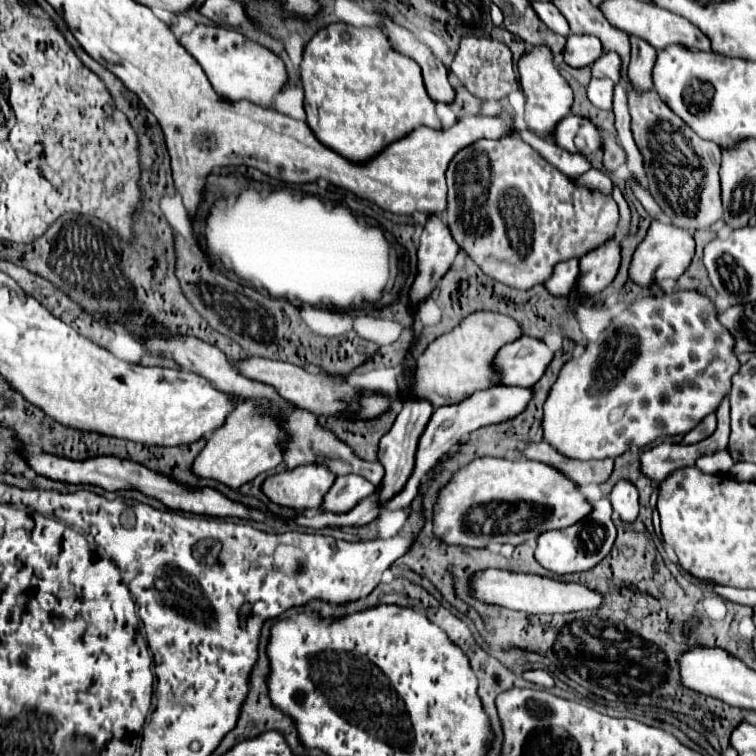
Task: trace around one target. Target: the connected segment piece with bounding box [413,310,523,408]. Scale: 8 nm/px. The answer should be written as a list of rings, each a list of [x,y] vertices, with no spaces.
[[[473,312],[461,320],[451,332],[433,340],[427,350],[417,358],[413,392],[433,402],[435,408],[465,400],[477,390],[499,386],[501,376],[495,368],[495,356],[501,346],[521,338],[521,326],[513,318],[499,312]]]

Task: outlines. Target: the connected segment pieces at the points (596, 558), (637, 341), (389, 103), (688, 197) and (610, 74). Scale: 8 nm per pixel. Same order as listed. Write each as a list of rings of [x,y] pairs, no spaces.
[[[601,498],[601,500],[593,502],[591,514],[587,514],[577,524],[573,524],[565,530],[551,530],[551,532],[541,534],[537,540],[535,558],[543,568],[547,568],[555,574],[583,572],[583,570],[593,568],[597,562],[601,562],[609,554],[609,550],[615,542],[615,532],[617,530],[611,520],[611,504],[607,498]]]
[[[673,292],[673,294],[663,294],[663,296],[649,296],[645,294],[641,300],[629,304],[621,318],[615,320],[615,324],[611,324],[597,342],[591,342],[585,352],[579,358],[573,358],[569,364],[565,364],[565,368],[559,372],[557,382],[553,384],[549,398],[545,402],[545,416],[543,416],[543,440],[549,442],[559,454],[567,456],[567,458],[577,458],[577,460],[601,460],[601,458],[617,458],[621,456],[625,450],[637,446],[643,448],[649,442],[655,442],[657,438],[665,438],[665,436],[673,436],[673,434],[687,434],[689,430],[693,430],[709,412],[713,412],[719,402],[727,396],[727,392],[731,390],[731,376],[739,370],[739,360],[733,352],[733,336],[719,324],[717,320],[717,310],[713,306],[713,302],[707,296],[701,296],[697,292]]]
[[[329,24],[319,30],[305,46],[301,62],[301,80],[305,86],[305,112],[307,124],[321,144],[331,146],[343,158],[351,162],[369,162],[381,154],[391,142],[405,138],[419,126],[441,128],[435,114],[435,102],[429,98],[421,70],[411,58],[403,58],[393,52],[387,36],[381,28],[355,28],[351,24]]]
[[[629,90],[629,110],[631,110],[631,130],[635,136],[635,142],[645,158],[645,170],[649,180],[649,192],[655,198],[655,202],[665,212],[667,220],[683,230],[701,230],[709,228],[723,216],[721,208],[721,184],[719,184],[719,166],[721,166],[721,148],[709,140],[699,138],[695,132],[687,128],[687,124],[675,116],[665,102],[657,96],[655,90],[647,94],[637,94]]]
[[[605,52],[593,66],[593,78],[611,78],[615,84],[621,80],[621,56],[617,52]]]

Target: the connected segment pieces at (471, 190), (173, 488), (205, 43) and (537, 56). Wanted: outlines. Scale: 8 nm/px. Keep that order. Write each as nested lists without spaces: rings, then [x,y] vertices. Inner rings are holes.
[[[505,136],[501,140],[483,138],[481,142],[473,142],[465,150],[457,152],[457,158],[453,158],[447,168],[449,206],[445,218],[451,236],[489,278],[521,290],[543,284],[553,274],[553,266],[557,262],[581,258],[617,232],[619,210],[615,200],[587,188],[573,186],[569,180],[571,178],[551,166],[521,138]],[[501,262],[511,266],[513,272],[517,270],[517,274],[513,274],[513,278],[499,278]]]
[[[27,452],[27,456],[29,456],[27,458],[29,466],[37,474],[41,474],[45,478],[51,478],[51,480],[61,480],[61,482],[69,482],[69,484],[93,484],[93,486],[99,486],[99,488],[103,488],[107,492],[139,490],[141,494],[163,502],[171,510],[185,510],[185,512],[193,512],[193,514],[239,516],[239,518],[249,518],[249,520],[257,520],[257,522],[263,522],[267,518],[265,512],[249,510],[239,502],[231,502],[219,490],[213,490],[213,488],[185,490],[185,486],[179,486],[171,478],[165,478],[163,474],[157,474],[157,472],[137,464],[137,462],[131,462],[131,460],[121,460],[121,458],[115,458],[115,456],[97,456],[97,458],[83,460],[83,462],[75,462],[75,460],[59,458],[59,456],[53,456],[53,454],[31,454],[31,452]]]
[[[197,24],[191,34],[179,38],[181,46],[201,64],[215,92],[229,100],[249,100],[257,106],[267,108],[273,96],[287,82],[287,72],[271,50],[247,40],[237,30],[215,26],[215,24]]]
[[[535,46],[531,54],[523,54],[523,58],[519,60],[519,74],[521,74],[521,88],[527,96],[525,122],[529,130],[543,140],[553,140],[557,122],[561,122],[571,112],[573,104],[573,92],[567,80],[555,68],[553,54],[545,46]]]

